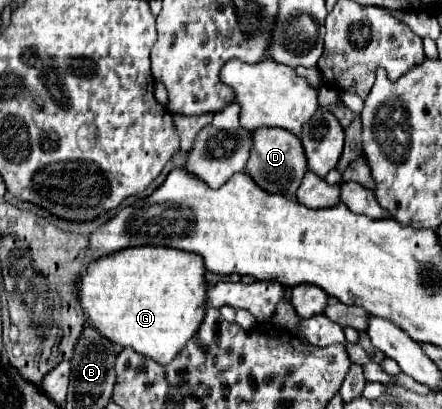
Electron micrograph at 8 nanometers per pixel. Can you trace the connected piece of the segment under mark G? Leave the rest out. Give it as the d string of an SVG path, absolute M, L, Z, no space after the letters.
M171 247L123 249L121 253L113 253L101 261L95 261L93 265L87 265L77 293L85 315L93 321L101 335L115 341L115 345L131 347L137 353L167 365L191 341L207 313L209 283L205 273L207 269L203 257L197 257L195 253L185 253Z

